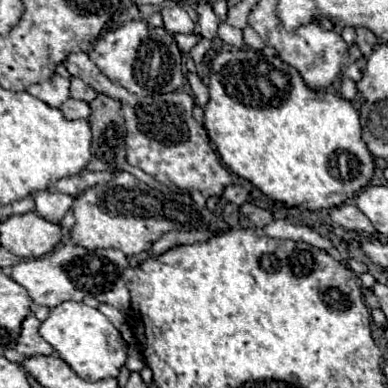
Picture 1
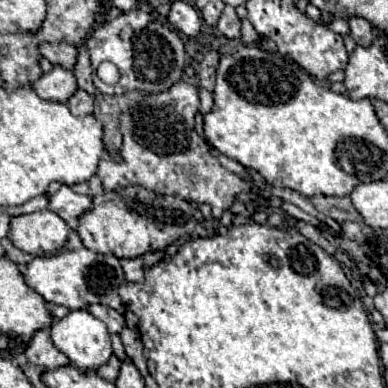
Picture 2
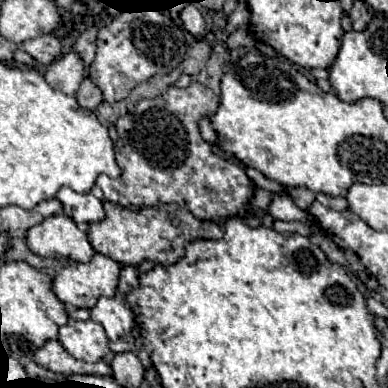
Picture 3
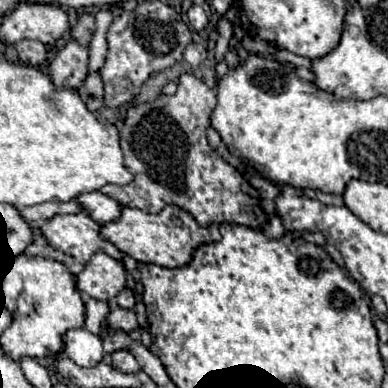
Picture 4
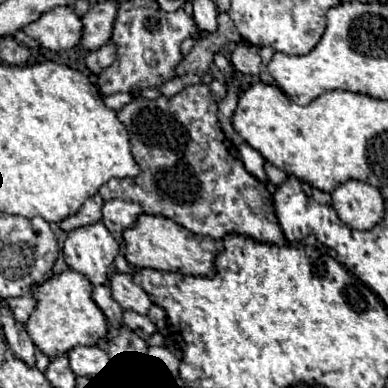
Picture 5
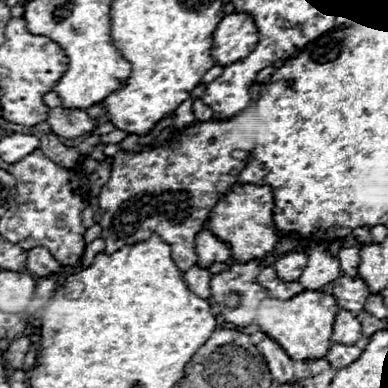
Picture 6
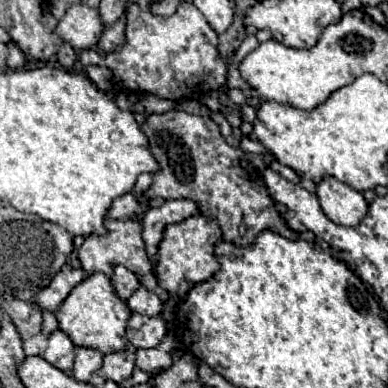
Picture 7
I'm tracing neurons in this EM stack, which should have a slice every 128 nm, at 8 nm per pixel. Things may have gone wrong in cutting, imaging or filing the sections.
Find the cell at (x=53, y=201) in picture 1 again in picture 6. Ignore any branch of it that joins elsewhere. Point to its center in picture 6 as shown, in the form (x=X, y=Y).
(x=211, y=250)

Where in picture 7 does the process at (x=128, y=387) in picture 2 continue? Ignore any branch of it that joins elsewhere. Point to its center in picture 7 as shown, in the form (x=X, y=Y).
(x=118, y=366)

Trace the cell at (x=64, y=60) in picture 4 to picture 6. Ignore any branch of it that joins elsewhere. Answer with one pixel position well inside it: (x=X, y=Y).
(x=10, y=256)

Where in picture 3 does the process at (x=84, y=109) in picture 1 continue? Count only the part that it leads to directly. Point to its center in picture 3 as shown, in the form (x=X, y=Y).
(x=88, y=96)

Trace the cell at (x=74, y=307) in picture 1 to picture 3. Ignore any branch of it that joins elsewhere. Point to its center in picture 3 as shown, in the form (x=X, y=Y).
(x=87, y=341)

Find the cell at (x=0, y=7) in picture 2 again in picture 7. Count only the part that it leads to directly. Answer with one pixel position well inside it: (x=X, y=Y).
(x=81, y=29)

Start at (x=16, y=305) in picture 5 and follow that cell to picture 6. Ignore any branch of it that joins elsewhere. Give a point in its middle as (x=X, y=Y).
(x=282, y=367)

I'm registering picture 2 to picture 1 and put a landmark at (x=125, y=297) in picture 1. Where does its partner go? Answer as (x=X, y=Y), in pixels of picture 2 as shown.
(x=123, y=300)

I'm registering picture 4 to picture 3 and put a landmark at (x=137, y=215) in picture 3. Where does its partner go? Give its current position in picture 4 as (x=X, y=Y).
(x=143, y=213)

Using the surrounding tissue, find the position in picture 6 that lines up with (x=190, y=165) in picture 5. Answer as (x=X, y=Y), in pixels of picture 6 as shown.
(x=164, y=193)

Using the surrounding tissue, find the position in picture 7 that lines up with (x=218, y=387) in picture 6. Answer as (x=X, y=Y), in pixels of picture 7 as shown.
(x=2, y=242)

